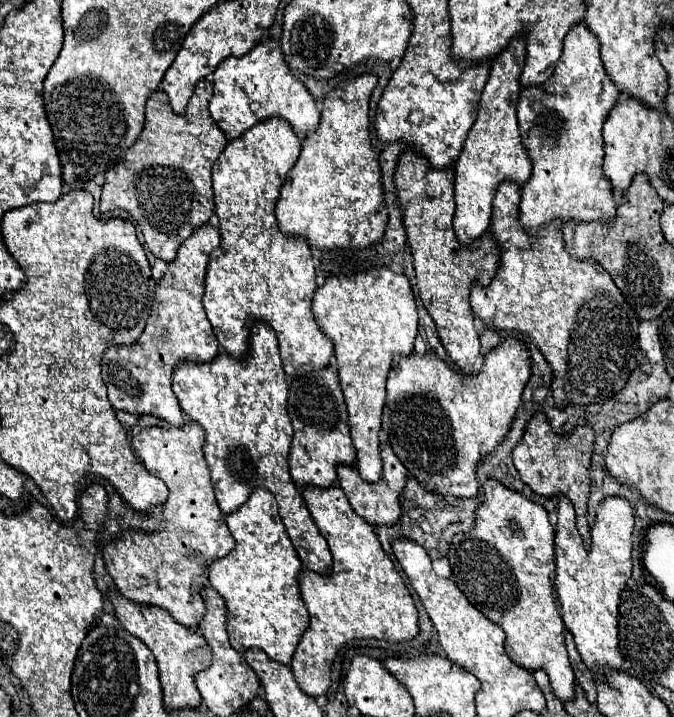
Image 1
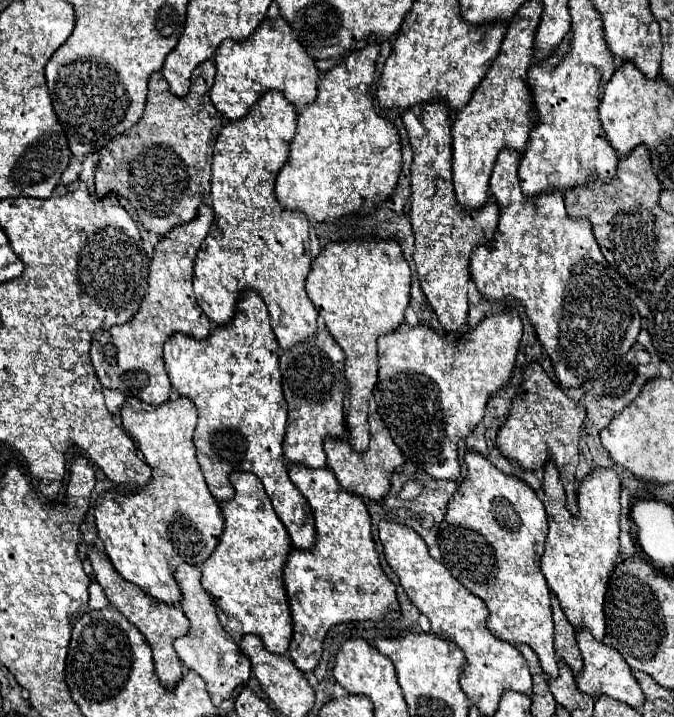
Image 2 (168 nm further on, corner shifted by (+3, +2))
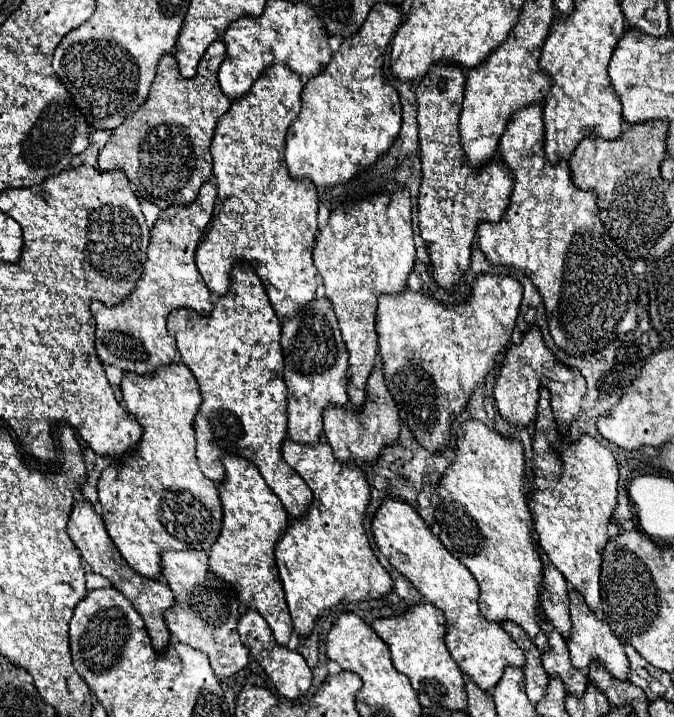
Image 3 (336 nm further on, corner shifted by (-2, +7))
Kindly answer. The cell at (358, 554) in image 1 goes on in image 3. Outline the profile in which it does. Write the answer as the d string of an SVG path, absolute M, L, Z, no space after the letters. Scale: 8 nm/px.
M286 440L282 456L314 494L306 516L290 520L288 530L276 544L276 566L280 566L280 580L294 632L300 638L308 638L324 610L336 604L382 600L392 592L392 578L380 566L366 536L364 514L370 504L370 486L362 468L356 464L340 464L326 442L316 444L316 448L304 448L304 444Z

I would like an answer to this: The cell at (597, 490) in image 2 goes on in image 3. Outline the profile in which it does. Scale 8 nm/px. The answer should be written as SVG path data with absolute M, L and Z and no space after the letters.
M546 388L540 390L538 402L538 418L534 424L534 480L530 492L530 510L534 518L534 530L538 534L540 548L548 554L550 562L564 574L566 582L584 596L588 608L592 612L600 606L600 564L606 542L610 540L608 524L612 520L614 508L618 504L618 464L614 454L602 446L596 438L582 434L576 444L566 444L558 430L554 428L556 420L550 408L550 392Z

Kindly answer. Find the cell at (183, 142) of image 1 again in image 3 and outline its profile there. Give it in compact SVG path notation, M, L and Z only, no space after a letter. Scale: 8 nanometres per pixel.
M216 40L202 56L198 64L198 72L192 80L184 80L178 72L178 64L174 56L166 54L162 56L158 64L156 78L150 88L148 100L140 106L140 110L134 116L128 116L116 130L112 130L110 140L98 154L98 170L122 170L132 186L140 192L140 196L148 198L152 204L156 204L160 210L166 210L176 204L192 204L202 188L204 182L212 176L212 158L210 158L210 144L214 138L216 124L222 114L228 112L230 100L220 92L218 86L218 68L222 60L226 58L226 46L222 40Z

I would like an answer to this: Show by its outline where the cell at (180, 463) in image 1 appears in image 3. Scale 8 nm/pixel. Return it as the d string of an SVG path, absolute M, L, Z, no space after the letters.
M180 362L158 368L152 376L132 376L126 372L120 388L126 410L142 426L144 434L134 456L122 466L108 466L102 472L98 480L102 518L128 566L150 580L160 580L162 552L210 552L222 530L218 488L200 472L196 460L194 418L202 396L196 378Z

